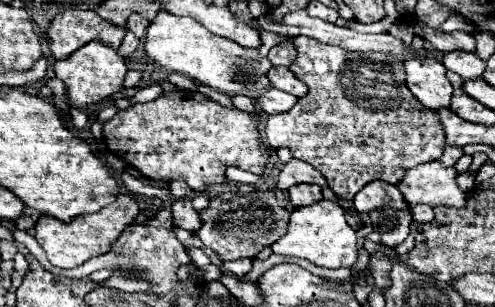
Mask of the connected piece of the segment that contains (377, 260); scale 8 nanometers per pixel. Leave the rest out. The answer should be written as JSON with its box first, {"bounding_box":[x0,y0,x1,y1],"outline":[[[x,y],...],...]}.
{"bounding_box":[370,255,390,289],"outline":[[[372,255],[370,257],[370,269],[372,269],[372,277],[374,277],[374,285],[384,289],[388,287],[388,271],[390,271],[390,263],[382,257],[382,255]]]}

